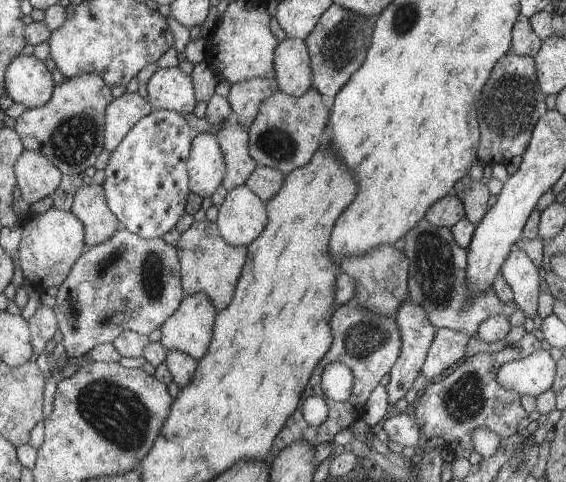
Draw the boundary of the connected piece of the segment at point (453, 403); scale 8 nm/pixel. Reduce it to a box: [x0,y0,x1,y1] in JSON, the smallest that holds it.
[410,333,540,459]

